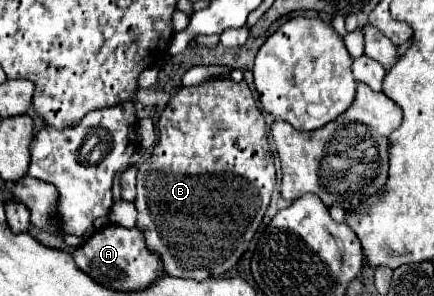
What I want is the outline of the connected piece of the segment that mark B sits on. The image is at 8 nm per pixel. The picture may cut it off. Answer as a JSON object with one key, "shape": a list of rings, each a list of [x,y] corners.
{"shape":[[[230,78],[226,80],[206,80],[202,84],[196,86],[184,86],[178,90],[178,94],[174,94],[170,98],[170,102],[166,104],[164,112],[160,114],[158,120],[158,142],[152,150],[152,156],[138,166],[138,194],[134,200],[134,206],[138,210],[138,220],[136,220],[136,228],[144,232],[144,240],[148,250],[152,250],[154,254],[160,256],[162,268],[168,276],[180,276],[180,278],[192,278],[192,280],[206,280],[210,276],[222,276],[228,270],[232,270],[236,266],[236,262],[240,260],[240,256],[246,252],[254,232],[258,230],[272,190],[274,190],[274,182],[276,182],[276,172],[274,172],[274,160],[272,160],[272,152],[270,152],[270,144],[268,144],[268,132],[266,132],[266,122],[264,116],[260,114],[260,110],[256,108],[256,102],[252,98],[252,92],[248,88],[248,84],[242,82],[234,82]]]}

